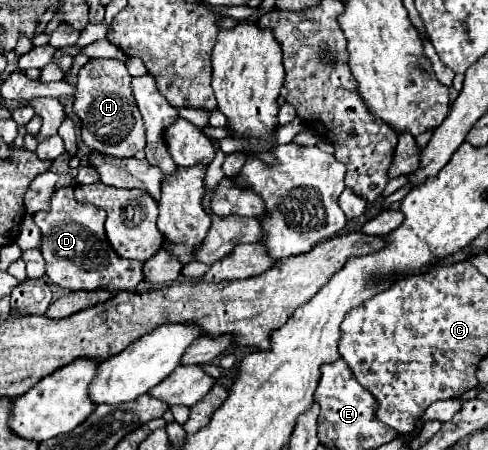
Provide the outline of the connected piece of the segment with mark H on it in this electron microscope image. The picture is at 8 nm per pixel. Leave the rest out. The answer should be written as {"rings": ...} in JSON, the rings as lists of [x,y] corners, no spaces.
{"rings":[[[89,58],[77,74],[77,94],[73,110],[81,118],[83,142],[109,156],[135,156],[137,150],[145,148],[145,126],[141,112],[131,94],[131,74],[125,64],[113,58]]]}

